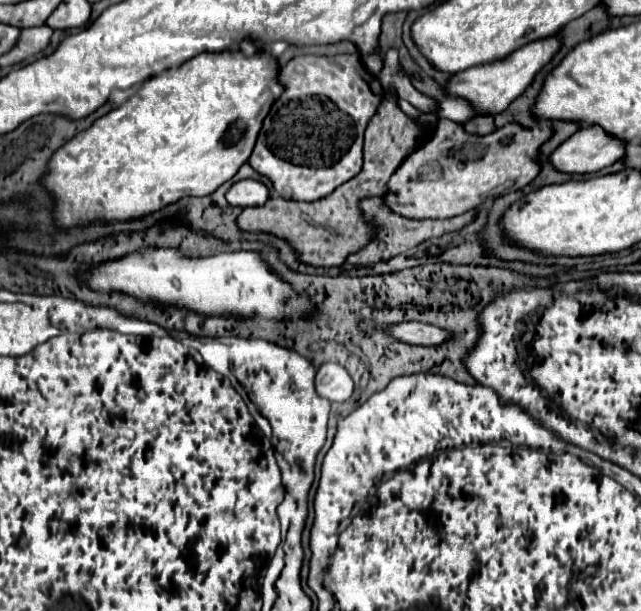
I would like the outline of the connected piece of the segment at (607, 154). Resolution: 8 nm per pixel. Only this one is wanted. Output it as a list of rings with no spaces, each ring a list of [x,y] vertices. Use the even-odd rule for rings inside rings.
[[[583,127],[549,155],[549,163],[561,173],[587,175],[613,165],[623,153],[625,143],[609,139],[601,127]]]

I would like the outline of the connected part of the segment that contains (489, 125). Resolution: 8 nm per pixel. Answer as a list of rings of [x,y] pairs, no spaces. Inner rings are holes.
[[[473,117],[465,123],[465,129],[477,135],[487,135],[493,131],[493,117]]]

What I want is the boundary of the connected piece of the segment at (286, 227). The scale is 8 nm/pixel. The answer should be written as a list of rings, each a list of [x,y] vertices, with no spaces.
[[[387,95],[365,131],[365,163],[357,177],[353,177],[349,183],[343,183],[337,191],[333,191],[333,195],[329,195],[329,199],[321,199],[317,203],[287,203],[275,197],[263,207],[247,207],[237,217],[237,227],[241,231],[261,231],[285,239],[293,247],[297,259],[305,265],[339,267],[345,263],[347,255],[365,247],[373,235],[359,215],[359,199],[371,195],[381,197],[393,171],[411,151],[415,151],[421,141],[423,131],[399,109],[399,105],[393,101],[393,95]]]

